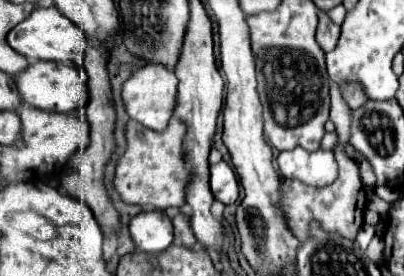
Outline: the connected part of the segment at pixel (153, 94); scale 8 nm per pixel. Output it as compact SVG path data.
M150 63L150 65L138 69L122 87L122 99L124 99L130 119L142 123L148 129L162 131L168 125L168 121L174 113L174 107L176 107L176 91L178 91L176 87L178 87L176 75L166 65Z

